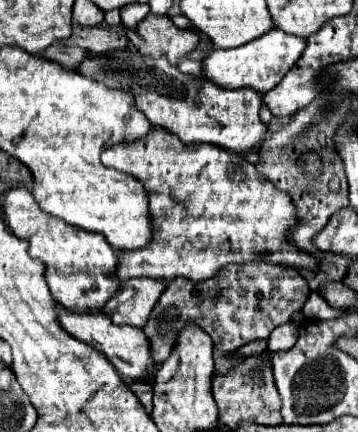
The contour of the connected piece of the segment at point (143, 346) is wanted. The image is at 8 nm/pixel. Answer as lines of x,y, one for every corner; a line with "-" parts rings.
67,310
59,312
59,322
73,338
79,338
81,342
93,346
95,350
101,350
101,354
107,356
107,360
117,368
119,374
127,378
139,378
143,376
151,352
149,352
149,340
145,338
141,328
135,326
113,326
105,314
69,314

